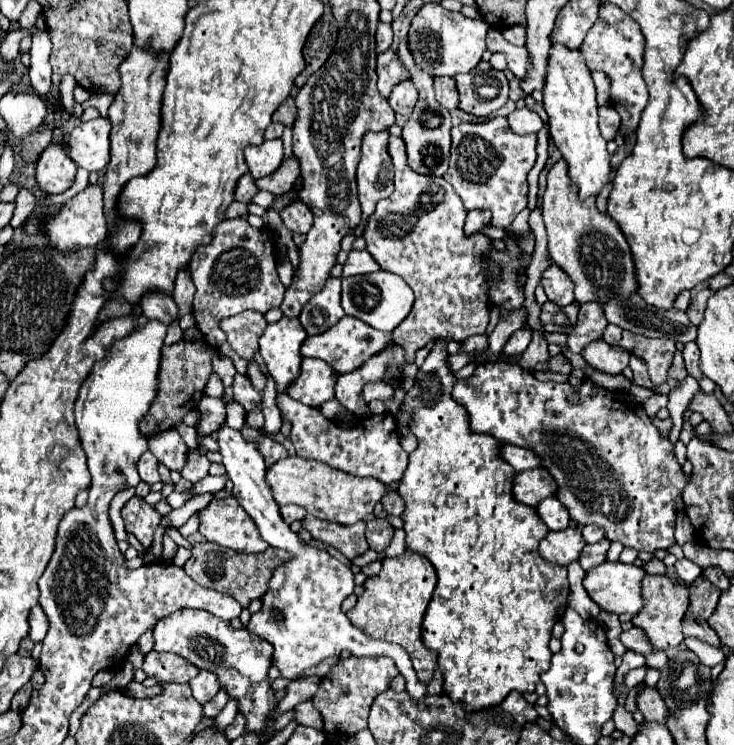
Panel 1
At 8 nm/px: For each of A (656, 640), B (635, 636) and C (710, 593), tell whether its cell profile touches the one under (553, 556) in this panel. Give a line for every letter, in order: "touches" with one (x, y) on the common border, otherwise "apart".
A: apart
B: apart
C: apart

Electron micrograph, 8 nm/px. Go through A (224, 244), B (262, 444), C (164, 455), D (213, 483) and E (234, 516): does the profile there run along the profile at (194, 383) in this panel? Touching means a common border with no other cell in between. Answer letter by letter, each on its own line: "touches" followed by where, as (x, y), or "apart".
A: touches (209, 344)
B: apart
C: touches (160, 431)
D: apart
E: apart

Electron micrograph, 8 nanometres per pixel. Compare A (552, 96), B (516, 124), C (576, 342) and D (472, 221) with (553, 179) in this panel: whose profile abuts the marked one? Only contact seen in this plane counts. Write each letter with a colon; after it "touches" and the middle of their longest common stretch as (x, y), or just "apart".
A: touches (574, 182)
B: apart
C: touches (591, 302)
D: apart

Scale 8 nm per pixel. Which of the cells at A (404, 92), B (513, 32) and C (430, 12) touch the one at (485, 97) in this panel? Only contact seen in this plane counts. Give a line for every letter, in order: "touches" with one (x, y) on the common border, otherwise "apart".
A: apart
B: apart
C: touches (469, 70)

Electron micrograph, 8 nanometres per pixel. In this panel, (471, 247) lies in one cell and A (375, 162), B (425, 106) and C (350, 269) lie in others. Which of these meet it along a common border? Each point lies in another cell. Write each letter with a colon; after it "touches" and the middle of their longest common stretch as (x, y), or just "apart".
A: touches (393, 180)
B: touches (411, 166)
C: touches (373, 258)

